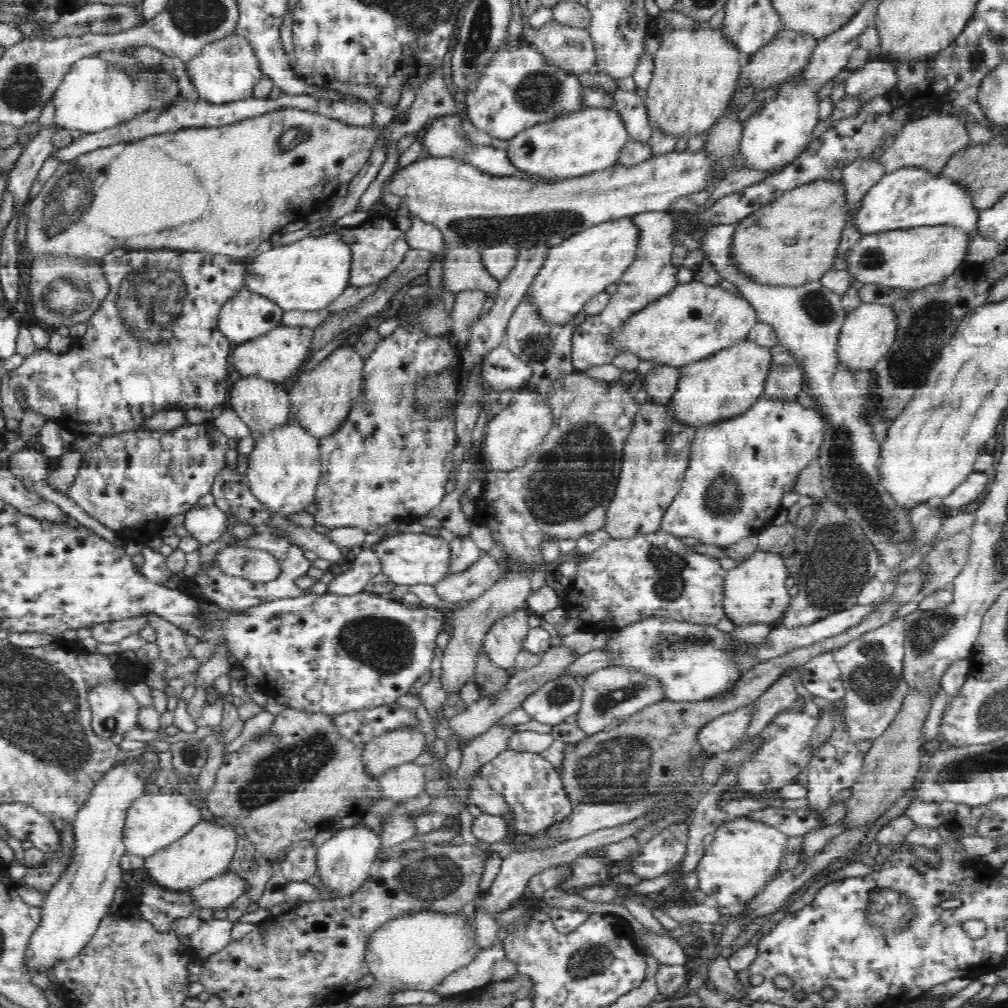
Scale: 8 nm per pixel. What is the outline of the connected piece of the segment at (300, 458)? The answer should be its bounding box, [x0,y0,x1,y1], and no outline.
[245,420,323,518]

